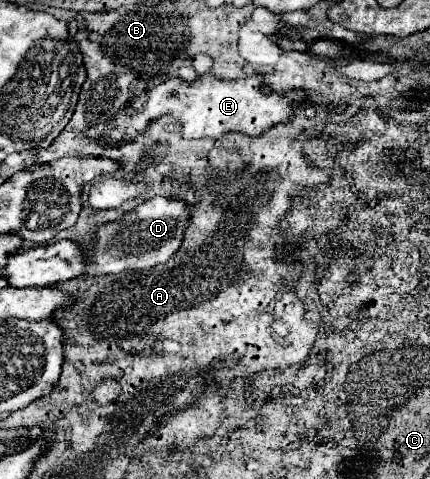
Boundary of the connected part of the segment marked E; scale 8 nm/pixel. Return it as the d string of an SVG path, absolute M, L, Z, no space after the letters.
M199 75L197 81L183 79L167 79L165 83L151 87L145 95L131 101L129 109L119 111L109 125L97 125L87 129L87 137L105 141L115 145L119 141L129 141L137 133L141 133L149 121L159 119L161 115L171 115L173 119L183 121L183 137L199 139L199 137L223 137L227 131L241 131L247 135L259 135L275 123L287 123L293 117L293 105L303 101L301 91L293 91L289 95L263 95L261 93L261 77L247 77L235 81L221 81L211 75Z

